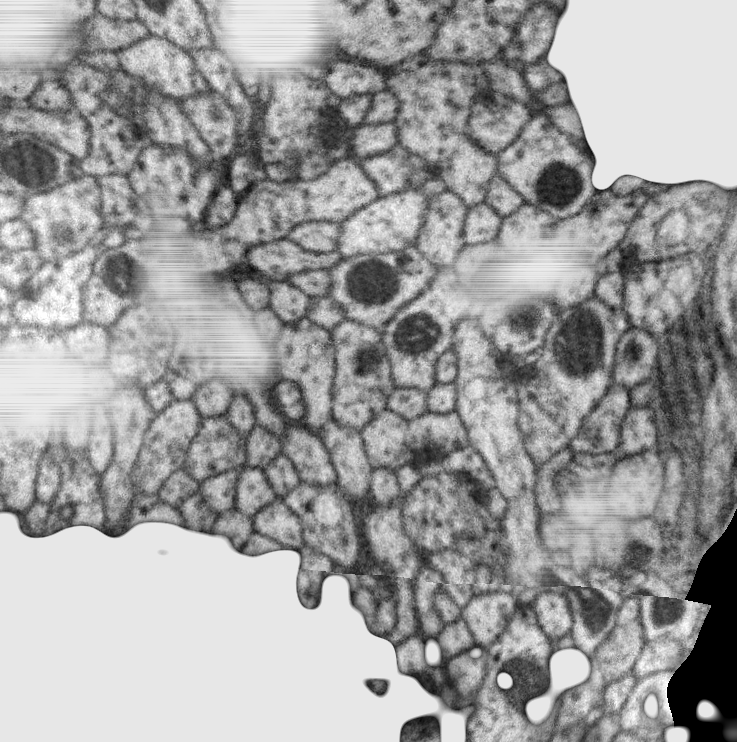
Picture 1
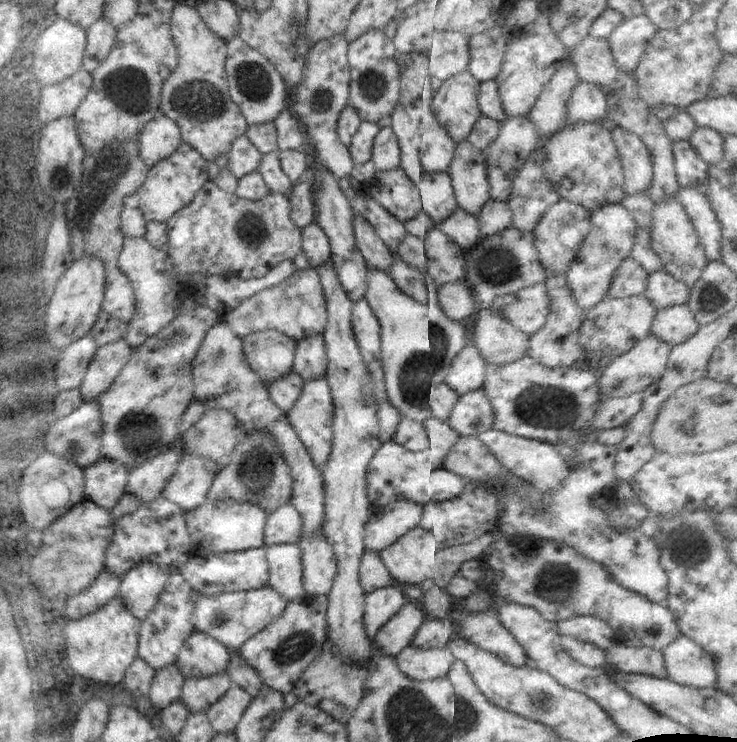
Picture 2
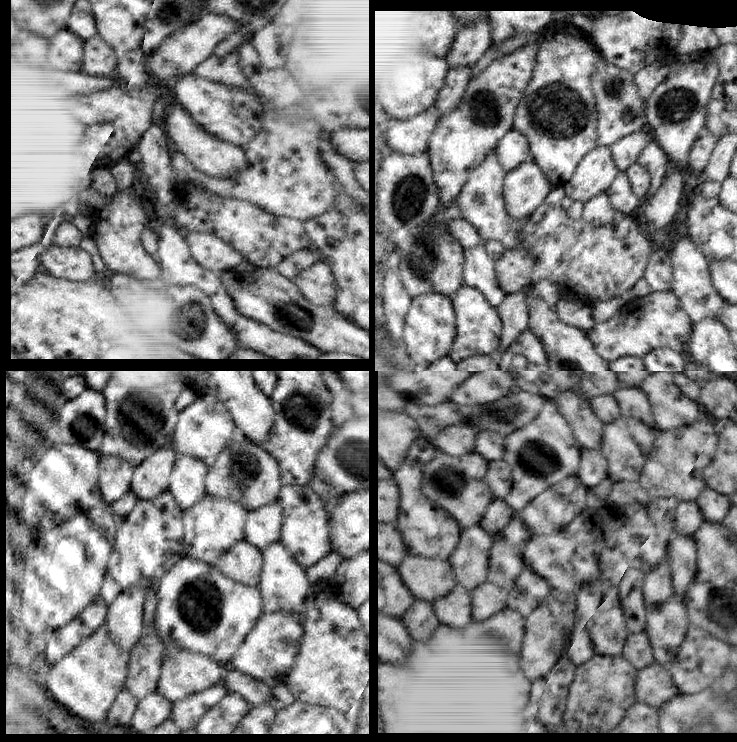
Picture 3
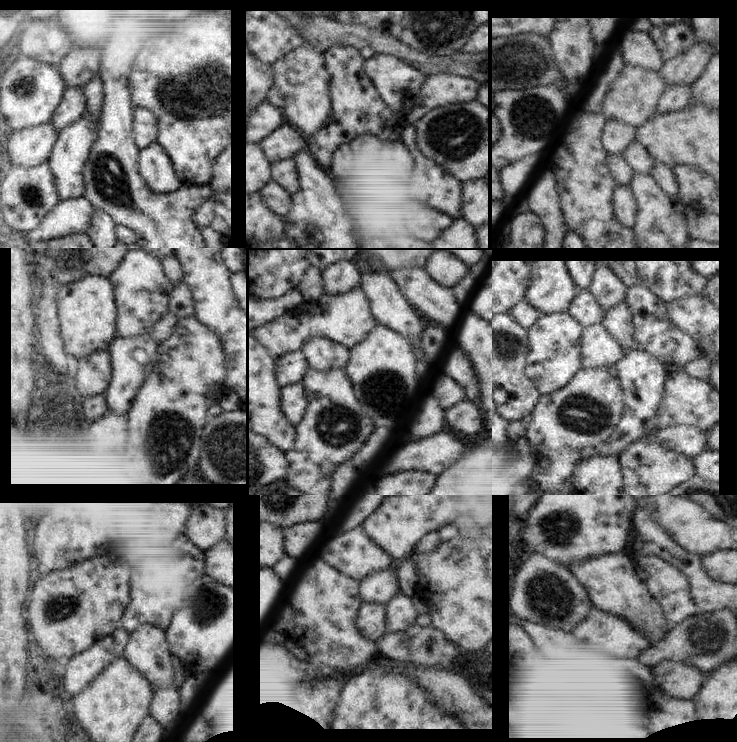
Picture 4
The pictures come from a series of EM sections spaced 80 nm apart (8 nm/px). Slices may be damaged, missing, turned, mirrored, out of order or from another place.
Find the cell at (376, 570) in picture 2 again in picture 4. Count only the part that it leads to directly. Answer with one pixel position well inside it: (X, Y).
(355, 554)

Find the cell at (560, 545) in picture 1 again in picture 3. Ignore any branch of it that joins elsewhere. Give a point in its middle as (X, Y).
(588, 267)

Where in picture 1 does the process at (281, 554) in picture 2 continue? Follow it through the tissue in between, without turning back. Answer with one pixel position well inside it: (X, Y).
(438, 93)

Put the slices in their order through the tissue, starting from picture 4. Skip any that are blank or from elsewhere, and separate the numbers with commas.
4, 1, 3, 2

